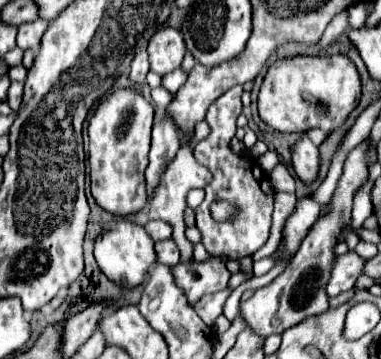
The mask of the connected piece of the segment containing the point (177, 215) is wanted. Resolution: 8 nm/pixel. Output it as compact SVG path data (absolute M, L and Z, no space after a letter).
M184 145L178 149L178 153L174 155L174 159L168 163L166 171L162 173L162 181L160 185L156 187L154 195L152 195L152 201L148 201L148 219L162 219L166 223L172 225L174 229L174 239L176 239L176 245L180 251L188 251L188 255L184 255L182 263L192 259L192 243L186 239L184 235L184 229L186 229L186 223L184 223L184 209L186 209L186 195L190 189L200 189L200 187L206 187L210 183L212 175L210 171L200 165L192 153L192 147Z

